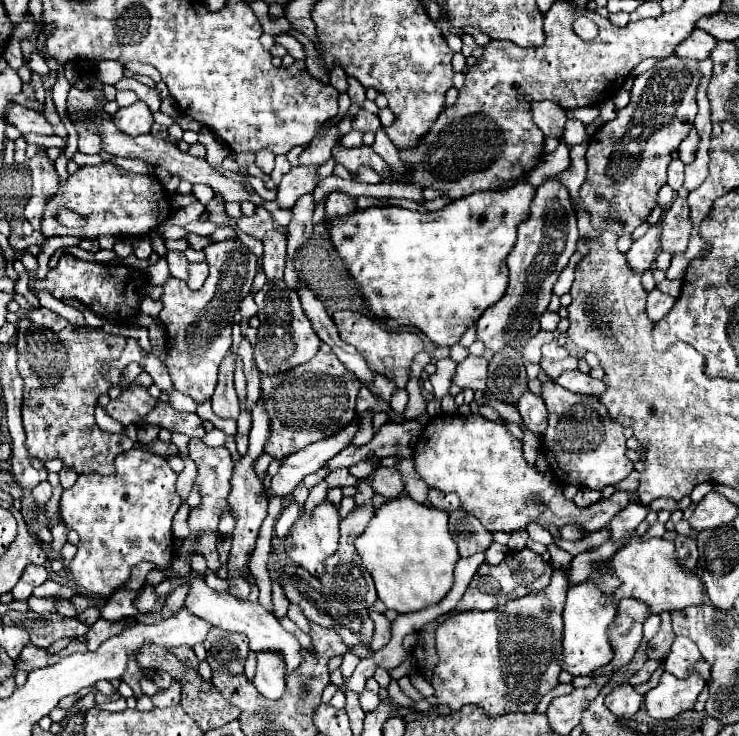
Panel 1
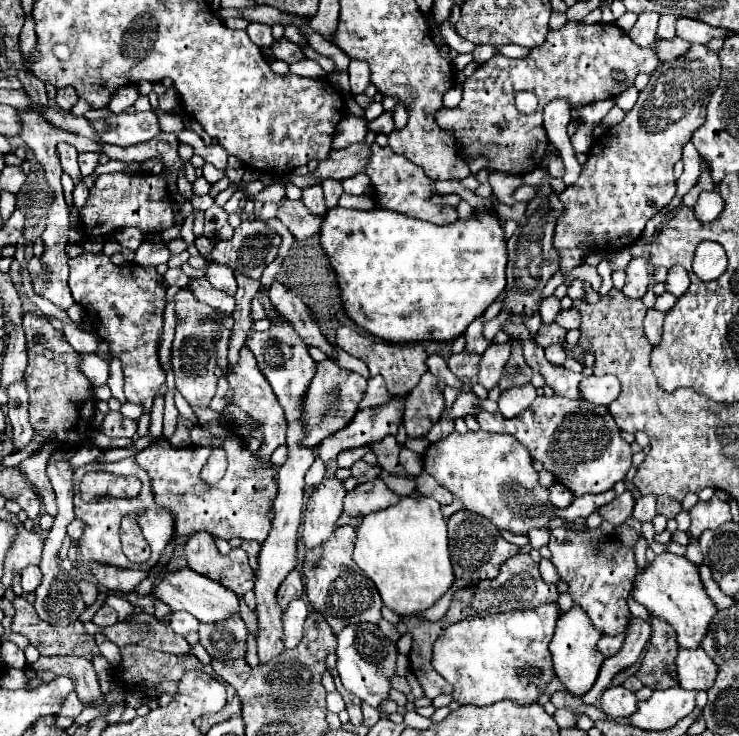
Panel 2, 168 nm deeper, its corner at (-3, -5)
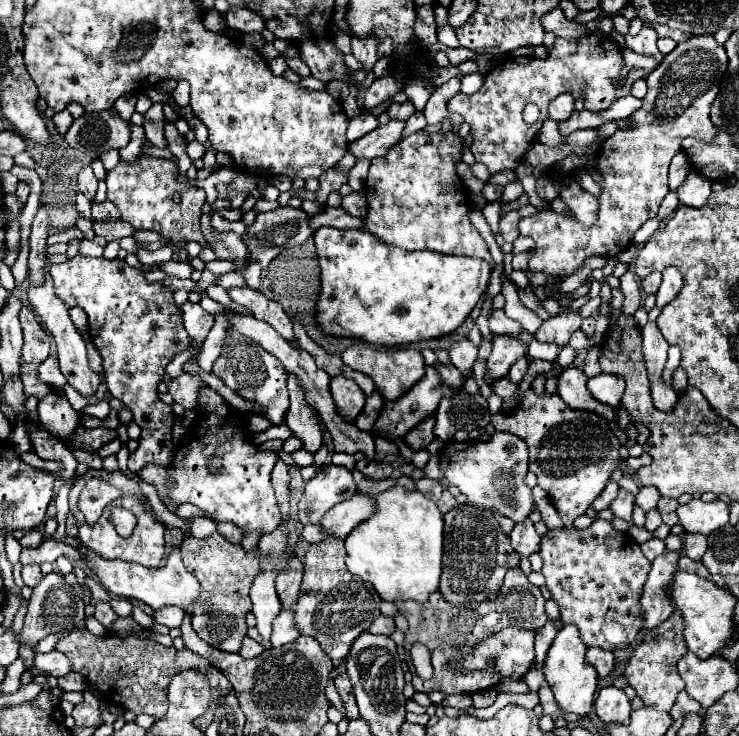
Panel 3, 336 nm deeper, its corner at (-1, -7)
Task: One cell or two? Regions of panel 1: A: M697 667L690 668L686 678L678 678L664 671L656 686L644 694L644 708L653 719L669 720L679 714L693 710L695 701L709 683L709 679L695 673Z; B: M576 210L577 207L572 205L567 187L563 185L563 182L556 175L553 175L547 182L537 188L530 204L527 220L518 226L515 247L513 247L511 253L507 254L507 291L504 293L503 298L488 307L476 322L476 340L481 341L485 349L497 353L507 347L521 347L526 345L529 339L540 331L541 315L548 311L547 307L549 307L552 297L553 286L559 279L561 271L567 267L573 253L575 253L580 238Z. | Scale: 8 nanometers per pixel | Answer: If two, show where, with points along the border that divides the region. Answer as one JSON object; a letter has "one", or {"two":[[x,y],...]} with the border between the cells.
{"A":"one","B":"one"}

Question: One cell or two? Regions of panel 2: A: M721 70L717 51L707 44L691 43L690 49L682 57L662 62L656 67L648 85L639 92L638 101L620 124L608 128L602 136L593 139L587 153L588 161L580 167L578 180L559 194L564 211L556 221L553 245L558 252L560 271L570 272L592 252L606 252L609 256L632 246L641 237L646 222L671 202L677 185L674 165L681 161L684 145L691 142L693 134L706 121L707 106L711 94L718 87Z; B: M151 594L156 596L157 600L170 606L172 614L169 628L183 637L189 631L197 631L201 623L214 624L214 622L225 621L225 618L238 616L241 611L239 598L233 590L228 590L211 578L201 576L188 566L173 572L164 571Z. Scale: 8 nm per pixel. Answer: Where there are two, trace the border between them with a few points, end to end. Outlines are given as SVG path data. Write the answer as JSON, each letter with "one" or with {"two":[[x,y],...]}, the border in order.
{"A":"one","B":{"two":[[171,611],[186,611],[201,622]]}}

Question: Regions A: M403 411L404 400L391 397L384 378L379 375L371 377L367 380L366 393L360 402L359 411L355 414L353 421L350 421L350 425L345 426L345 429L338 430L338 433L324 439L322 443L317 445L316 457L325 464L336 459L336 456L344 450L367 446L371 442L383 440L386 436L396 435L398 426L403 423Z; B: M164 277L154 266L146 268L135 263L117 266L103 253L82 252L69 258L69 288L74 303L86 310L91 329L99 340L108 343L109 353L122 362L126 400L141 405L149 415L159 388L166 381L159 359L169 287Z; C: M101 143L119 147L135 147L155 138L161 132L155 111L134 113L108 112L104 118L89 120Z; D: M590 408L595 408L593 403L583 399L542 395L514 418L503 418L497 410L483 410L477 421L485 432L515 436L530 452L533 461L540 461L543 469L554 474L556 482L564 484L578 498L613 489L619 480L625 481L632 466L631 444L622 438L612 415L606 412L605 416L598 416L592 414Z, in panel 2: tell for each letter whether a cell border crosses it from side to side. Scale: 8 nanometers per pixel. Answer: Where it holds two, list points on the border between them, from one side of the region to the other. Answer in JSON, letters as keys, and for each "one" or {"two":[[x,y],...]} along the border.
{"A":{"two":[[391,398],[380,405],[359,409]]},"B":"one","C":"one","D":"one"}

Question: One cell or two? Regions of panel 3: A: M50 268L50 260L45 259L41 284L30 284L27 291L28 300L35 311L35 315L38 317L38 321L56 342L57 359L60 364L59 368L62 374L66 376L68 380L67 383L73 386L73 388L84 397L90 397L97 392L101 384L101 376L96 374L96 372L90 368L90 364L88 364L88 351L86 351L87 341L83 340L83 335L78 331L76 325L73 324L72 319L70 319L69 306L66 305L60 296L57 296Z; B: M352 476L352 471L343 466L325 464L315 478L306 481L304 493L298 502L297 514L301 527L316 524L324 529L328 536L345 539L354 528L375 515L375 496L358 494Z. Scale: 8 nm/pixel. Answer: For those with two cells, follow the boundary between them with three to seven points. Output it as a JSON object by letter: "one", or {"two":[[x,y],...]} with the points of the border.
{"A":"one","B":{"two":[[356,493],[336,503],[323,516],[320,523],[321,526]]}}

